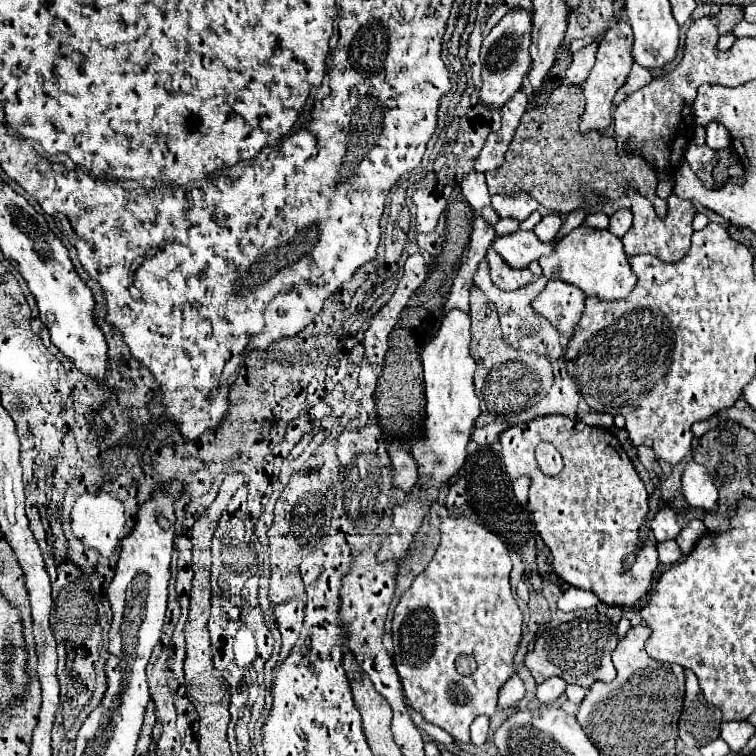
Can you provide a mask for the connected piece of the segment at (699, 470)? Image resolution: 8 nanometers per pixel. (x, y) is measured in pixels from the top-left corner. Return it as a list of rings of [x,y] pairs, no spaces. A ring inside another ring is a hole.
[[[688,463],[682,473],[682,485],[684,485],[684,499],[690,507],[702,509],[704,513],[716,513],[718,511],[718,491],[706,473],[706,467],[698,463]]]

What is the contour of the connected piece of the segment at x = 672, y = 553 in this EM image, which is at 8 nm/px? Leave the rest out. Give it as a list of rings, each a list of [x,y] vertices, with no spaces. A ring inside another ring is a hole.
[[[664,541],[664,543],[658,543],[658,555],[660,555],[660,563],[670,565],[680,559],[682,551],[676,541]]]

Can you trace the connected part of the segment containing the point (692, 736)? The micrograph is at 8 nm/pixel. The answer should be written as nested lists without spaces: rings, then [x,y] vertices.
[[[686,669],[686,697],[680,715],[678,731],[680,739],[688,747],[702,747],[720,737],[722,713],[716,707],[708,707],[694,671]]]

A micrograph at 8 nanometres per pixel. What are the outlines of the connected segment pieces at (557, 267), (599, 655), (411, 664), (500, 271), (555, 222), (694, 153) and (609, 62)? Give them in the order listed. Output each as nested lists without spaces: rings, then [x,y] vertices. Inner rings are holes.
[[[580,225],[578,229],[574,229],[574,233],[562,237],[554,253],[538,259],[538,263],[542,265],[546,279],[562,279],[566,283],[572,283],[582,289],[586,297],[592,295],[600,301],[616,301],[628,297],[638,281],[638,277],[634,277],[634,271],[630,269],[622,241],[614,237],[608,229],[598,231],[586,225]]]
[[[590,613],[544,631],[536,639],[534,651],[526,655],[526,665],[530,667],[532,677],[538,685],[548,677],[562,677],[570,685],[580,685],[588,689],[594,681],[614,681],[618,671],[614,669],[610,655],[616,643],[616,625],[606,615]]]
[[[444,519],[442,525],[440,525],[440,533],[442,533],[442,539],[440,539],[440,545],[436,549],[436,555],[434,559],[430,561],[430,565],[414,579],[414,583],[408,587],[408,591],[400,597],[400,603],[396,605],[394,609],[394,619],[392,619],[392,633],[394,633],[394,663],[396,663],[396,671],[400,675],[400,681],[402,681],[402,687],[404,687],[404,695],[406,695],[406,701],[408,705],[422,713],[426,721],[442,727],[446,733],[450,733],[456,741],[462,741],[462,743],[470,743],[470,725],[472,721],[478,717],[478,715],[492,715],[496,711],[496,699],[498,699],[498,691],[500,687],[512,677],[516,675],[516,663],[514,663],[514,657],[518,653],[518,647],[520,647],[520,641],[522,641],[522,611],[518,609],[514,597],[512,597],[512,589],[510,589],[510,569],[512,569],[512,561],[510,561],[510,555],[508,555],[508,549],[504,545],[504,541],[490,533],[488,529],[484,529],[484,526],[480,523],[472,523],[468,519]],[[460,655],[472,655],[478,663],[476,671],[468,677],[460,675],[456,671],[456,659]]]
[[[494,247],[488,249],[488,265],[490,265],[490,277],[494,281],[494,285],[498,289],[504,289],[504,291],[512,291],[512,289],[518,289],[518,287],[524,287],[528,283],[534,281],[534,275],[528,271],[528,269],[510,269],[506,265],[506,261],[502,261],[498,257],[498,253],[494,253]]]
[[[548,213],[548,215],[542,217],[542,221],[534,227],[534,233],[538,235],[540,241],[550,241],[550,239],[554,239],[554,235],[558,233],[560,225],[562,225],[562,217],[556,215],[556,213]]]
[[[690,143],[688,149],[686,149],[686,161],[688,161],[688,165],[690,165],[692,171],[698,171],[704,165],[708,165],[714,159],[714,155],[716,155],[716,151],[712,151],[708,145],[696,147],[694,143]]]
[[[618,21],[614,27],[610,27],[604,33],[602,43],[600,43],[598,53],[596,53],[596,65],[592,67],[586,83],[582,85],[584,99],[586,99],[586,111],[584,111],[582,121],[580,121],[582,131],[588,131],[588,129],[602,131],[610,125],[610,107],[612,107],[614,93],[624,85],[624,81],[630,73],[630,65],[634,63],[630,49],[632,49],[632,29],[626,21]]]

